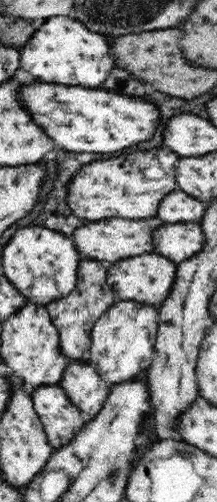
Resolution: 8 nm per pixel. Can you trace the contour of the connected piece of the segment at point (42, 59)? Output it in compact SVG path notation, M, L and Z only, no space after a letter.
M71 16L49 18L25 44L21 52L21 66L42 82L55 82L67 86L101 86L113 70L113 56L109 56L109 40L89 32L79 20Z

